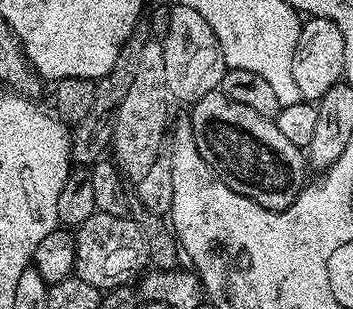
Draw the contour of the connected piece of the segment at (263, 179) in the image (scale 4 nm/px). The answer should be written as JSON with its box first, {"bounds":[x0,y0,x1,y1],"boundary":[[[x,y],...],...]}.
{"bounds":[191,91,307,211],"boundary":[[[220,91],[203,95],[203,99],[192,102],[191,109],[193,109],[191,124],[195,143],[199,147],[199,155],[203,155],[205,162],[236,193],[259,203],[264,209],[283,211],[295,203],[295,199],[307,184],[307,176],[305,177],[307,157],[302,146],[291,143],[281,134],[276,120],[251,111],[251,107],[243,107],[243,103],[235,103],[235,99]]]}

